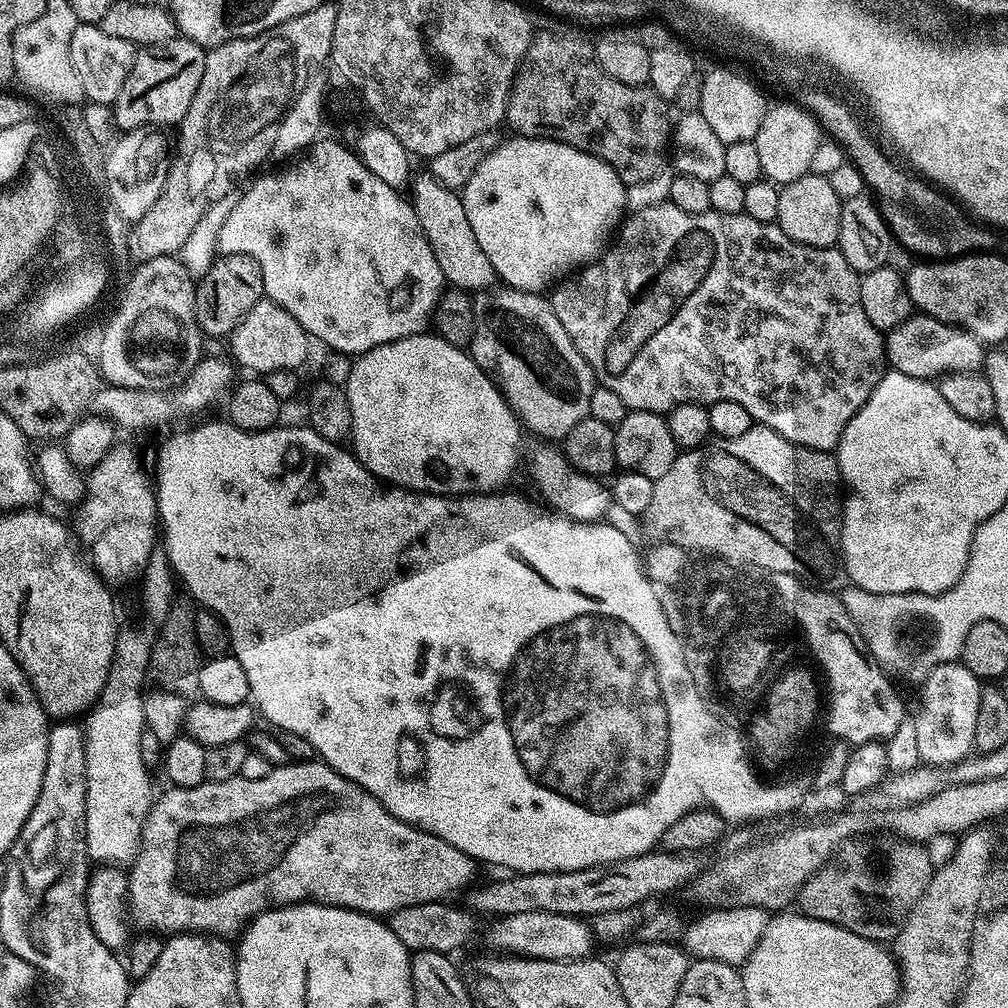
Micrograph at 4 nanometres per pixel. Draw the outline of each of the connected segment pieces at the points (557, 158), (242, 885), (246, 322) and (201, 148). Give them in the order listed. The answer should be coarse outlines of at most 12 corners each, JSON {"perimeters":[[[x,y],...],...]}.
{"perimeters":[[[517,135],[462,189],[497,277],[543,293],[593,263],[628,190]],[[319,759],[155,797],[128,872],[156,934],[477,879]],[[267,298],[230,335],[249,373],[303,369],[308,331]],[[321,2],[205,55],[137,261],[176,256],[273,155],[309,65]]]}

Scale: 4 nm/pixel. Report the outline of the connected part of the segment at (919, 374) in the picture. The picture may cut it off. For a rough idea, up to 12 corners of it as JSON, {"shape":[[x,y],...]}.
{"shape":[[912,314],[887,333],[895,371],[935,381],[979,373],[986,348],[955,324]]}

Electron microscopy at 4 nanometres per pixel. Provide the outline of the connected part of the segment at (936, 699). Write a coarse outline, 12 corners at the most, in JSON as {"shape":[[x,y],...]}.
{"shape":[[959,662],[924,680],[918,754],[947,766],[973,751],[982,681]]}

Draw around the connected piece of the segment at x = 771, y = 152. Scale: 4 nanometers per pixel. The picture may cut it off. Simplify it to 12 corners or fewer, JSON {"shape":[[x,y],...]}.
{"shape":[[796,102],[772,104],[754,143],[763,179],[811,173],[822,129]]}

